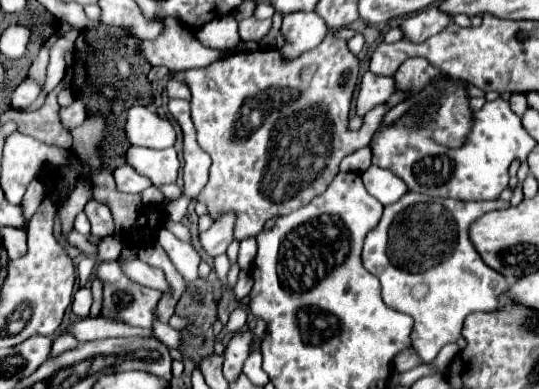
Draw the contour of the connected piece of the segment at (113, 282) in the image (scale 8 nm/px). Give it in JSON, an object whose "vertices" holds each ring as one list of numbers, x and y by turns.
{"vertices":[[103,261,95,267,97,279,103,283,103,309,101,317,113,317,115,321,125,321,127,325,133,327,143,327,143,329,153,329,153,309,157,307,161,293,157,289,149,289,145,285,137,285,135,281,127,279,123,271,119,269,117,261]]}

